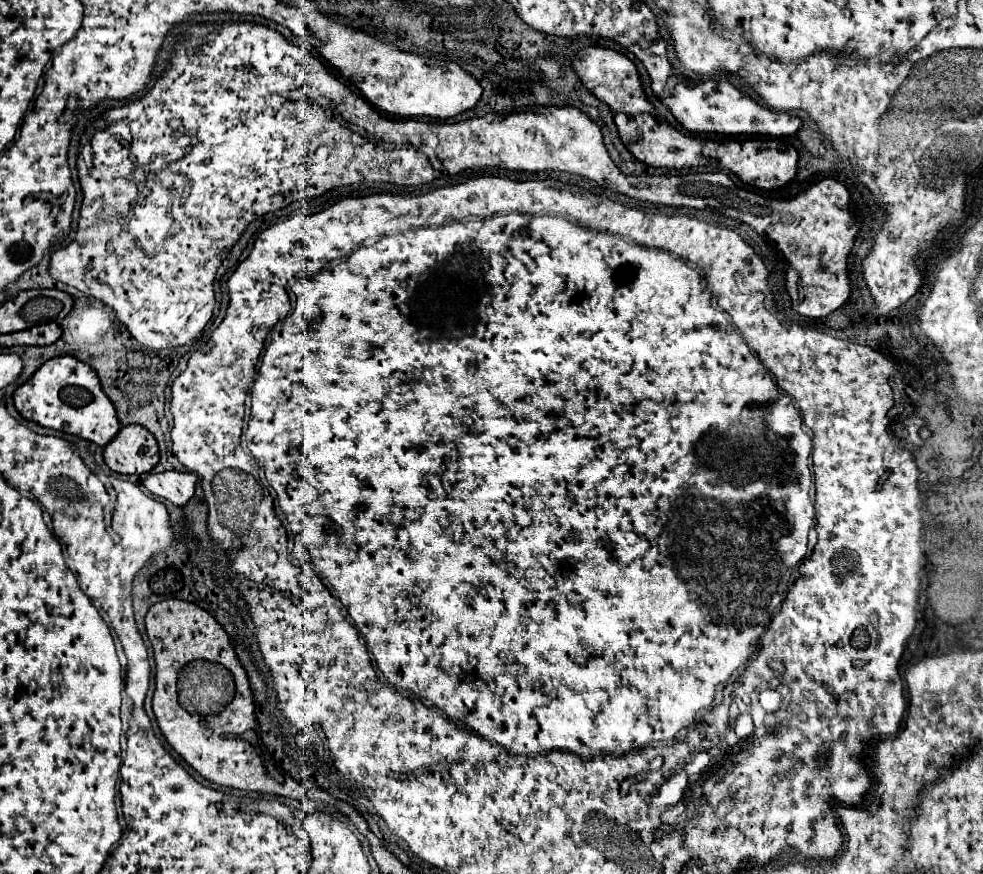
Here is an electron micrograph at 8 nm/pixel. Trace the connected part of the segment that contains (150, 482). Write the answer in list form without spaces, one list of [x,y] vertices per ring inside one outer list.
[[[165,470],[161,474],[149,474],[143,484],[153,496],[169,500],[175,506],[185,506],[195,494],[197,476],[191,472]]]

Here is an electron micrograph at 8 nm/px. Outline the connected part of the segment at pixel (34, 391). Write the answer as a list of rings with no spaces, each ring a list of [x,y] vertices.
[[[57,356],[47,360],[31,376],[31,380],[15,390],[13,402],[23,418],[45,428],[79,436],[99,446],[107,446],[107,442],[111,442],[121,430],[115,406],[103,392],[97,372],[73,356]]]

